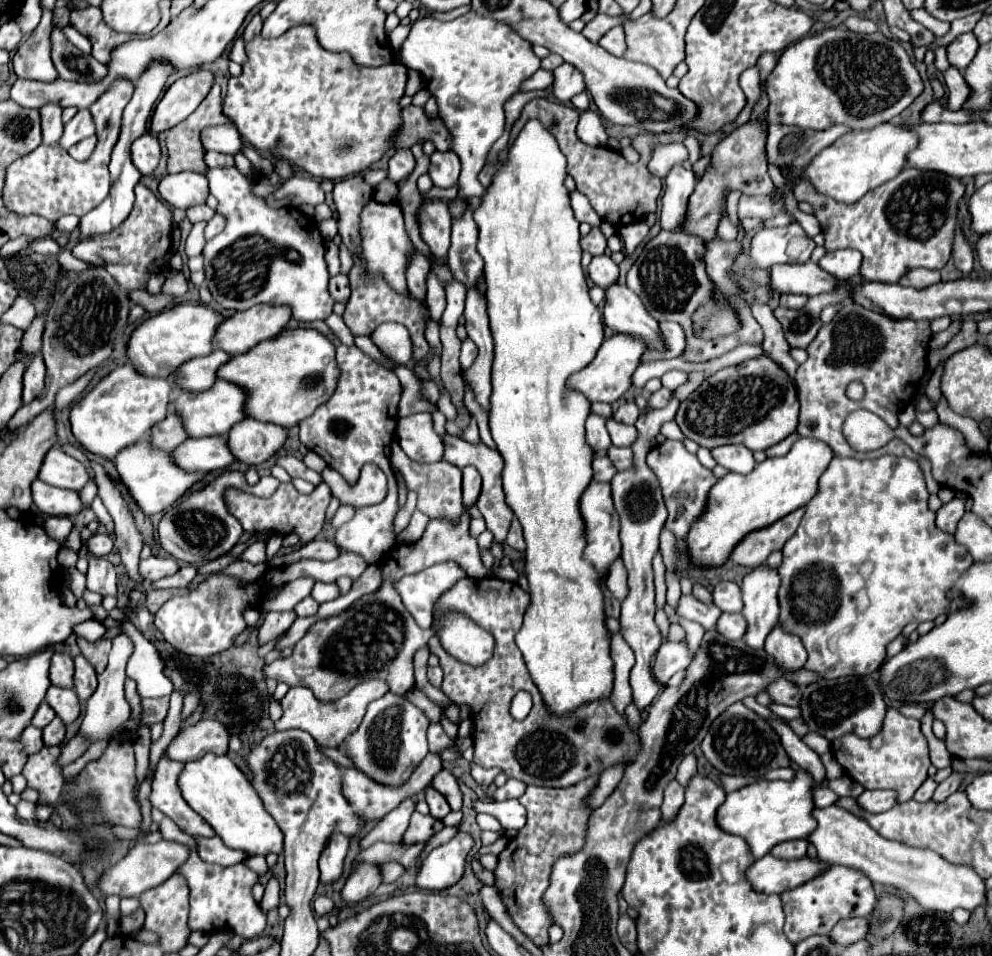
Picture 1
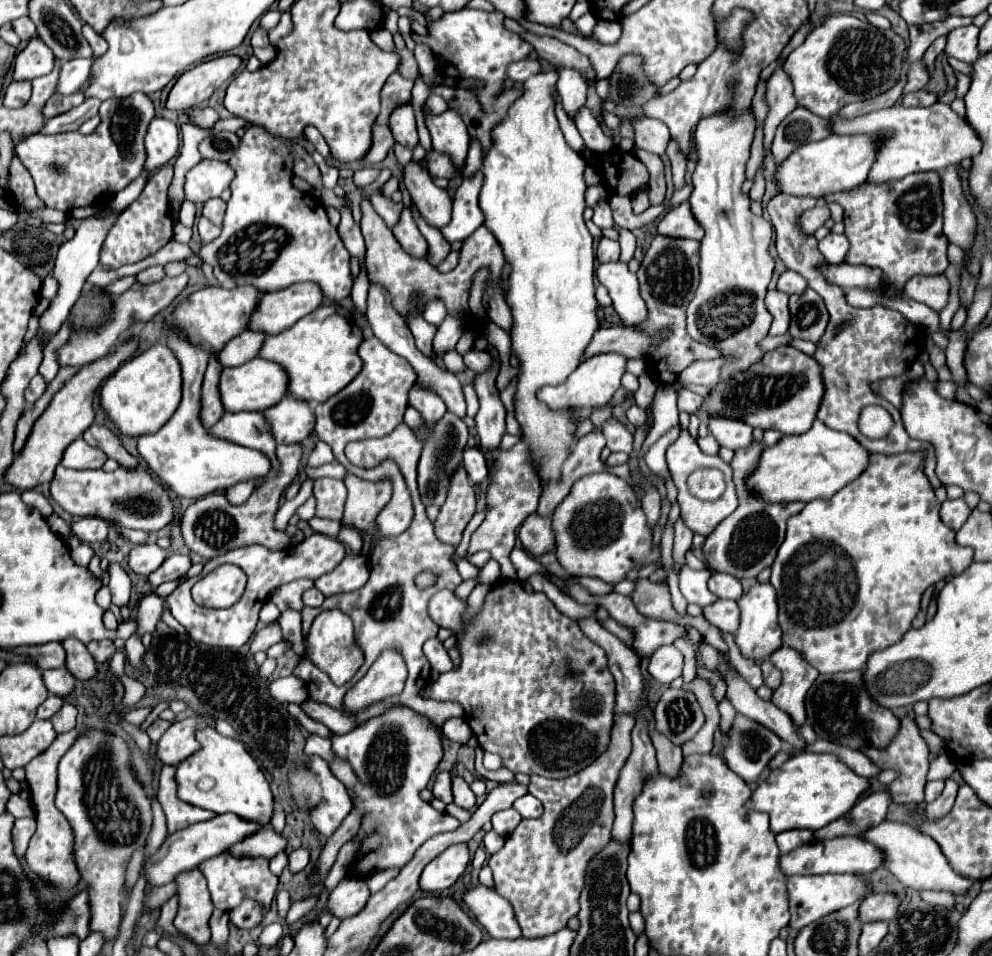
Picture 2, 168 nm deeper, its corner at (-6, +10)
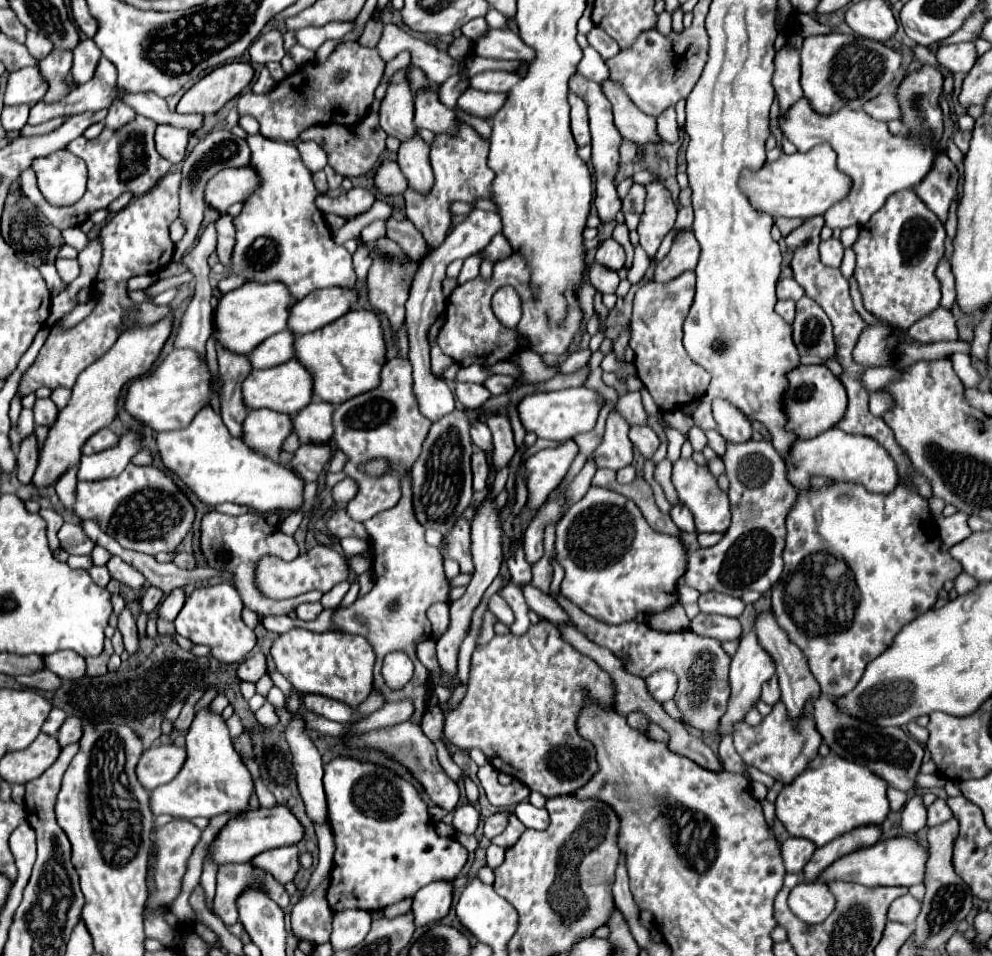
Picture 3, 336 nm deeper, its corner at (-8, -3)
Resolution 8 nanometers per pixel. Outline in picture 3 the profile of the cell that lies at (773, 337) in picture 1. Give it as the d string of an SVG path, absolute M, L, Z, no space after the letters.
M779 300L775 304L775 312L787 322L787 324L793 324L793 318L795 318L795 302L793 300Z

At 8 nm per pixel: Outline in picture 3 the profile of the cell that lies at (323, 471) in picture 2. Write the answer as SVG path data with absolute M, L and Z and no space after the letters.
M343 478L341 482L337 482L333 486L331 494L333 494L333 500L337 504L345 504L345 502L349 502L357 494L357 486L355 486L355 482L351 478Z

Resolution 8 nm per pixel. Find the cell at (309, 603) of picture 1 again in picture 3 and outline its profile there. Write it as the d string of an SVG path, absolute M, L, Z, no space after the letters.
M313 602L313 604L301 604L295 614L299 620L315 620L319 614L321 614L323 606L319 602Z

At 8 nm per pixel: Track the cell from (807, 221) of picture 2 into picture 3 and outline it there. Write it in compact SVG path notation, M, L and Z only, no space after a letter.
M801 98L785 116L779 118L779 128L799 152L807 152L823 142L827 142L837 152L837 166L841 172L851 176L853 190L843 202L831 206L823 218L825 226L841 230L867 222L867 218L871 218L871 214L875 214L895 192L915 188L931 172L937 154L943 150L943 146L935 142L935 134L891 134L885 122L871 118L863 110L855 112L843 108L829 118L823 118L821 114L815 114L811 106L807 106L805 98Z

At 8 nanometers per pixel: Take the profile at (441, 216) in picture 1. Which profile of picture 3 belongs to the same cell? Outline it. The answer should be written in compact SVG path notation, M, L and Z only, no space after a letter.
M411 138L401 144L397 164L407 178L407 186L421 196L427 196L433 188L433 170L429 164L429 146L419 138Z

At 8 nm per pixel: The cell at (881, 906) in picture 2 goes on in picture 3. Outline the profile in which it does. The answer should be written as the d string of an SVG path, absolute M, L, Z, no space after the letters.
M905 894L891 902L891 906L887 910L887 920L911 926L915 922L915 918L919 916L919 910L921 910L921 904L911 894Z

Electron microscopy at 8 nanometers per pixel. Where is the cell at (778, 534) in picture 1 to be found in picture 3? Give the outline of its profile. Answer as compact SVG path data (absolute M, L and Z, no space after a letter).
M749 440L747 444L727 446L723 462L729 476L731 526L721 542L689 554L685 580L687 586L699 592L715 590L741 596L745 590L757 590L763 594L771 590L783 572L781 554L785 548L785 520L799 492L787 482L785 460L771 442Z

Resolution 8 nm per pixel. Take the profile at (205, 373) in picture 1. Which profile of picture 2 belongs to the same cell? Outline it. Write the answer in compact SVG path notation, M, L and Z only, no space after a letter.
M245 331L239 337L231 339L225 349L219 353L219 361L223 367L233 367L233 365L243 365L245 361L251 361L259 355L263 343L265 343L265 333L257 331Z

